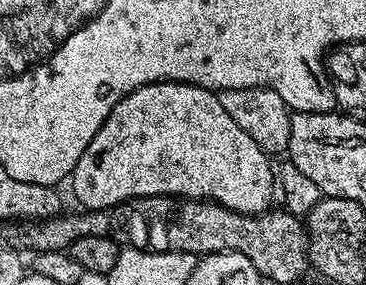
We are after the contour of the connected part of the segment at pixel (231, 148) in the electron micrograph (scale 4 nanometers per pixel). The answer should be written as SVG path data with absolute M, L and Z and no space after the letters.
M157 81L151 85L142 85L136 91L124 95L124 99L120 99L120 103L116 103L116 107L112 107L108 119L104 119L104 127L100 127L100 131L96 131L96 135L92 135L92 143L88 143L88 147L84 147L84 155L80 155L80 159L76 163L72 174L74 197L82 204L81 208L86 211L111 209L116 203L124 203L134 197L197 197L203 201L215 201L232 211L264 213L271 208L270 196L273 193L275 196L276 193L276 173L273 168L270 170L270 161L271 158L266 152L260 147L256 147L252 135L245 133L229 117L228 111L224 111L215 90L205 89L199 85L189 85L183 81Z

